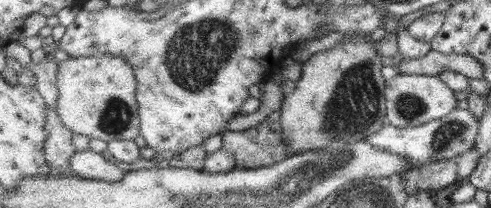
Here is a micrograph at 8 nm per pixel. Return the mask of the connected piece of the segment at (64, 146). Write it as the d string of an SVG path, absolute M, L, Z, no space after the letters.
M48 106L49 140L47 140L47 158L53 175L68 174L70 172L71 160L80 150L75 146L74 136L76 133L65 125L58 111Z

